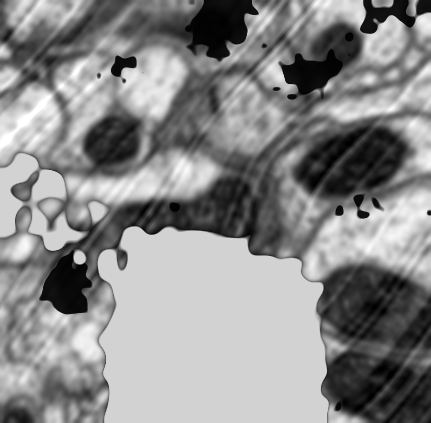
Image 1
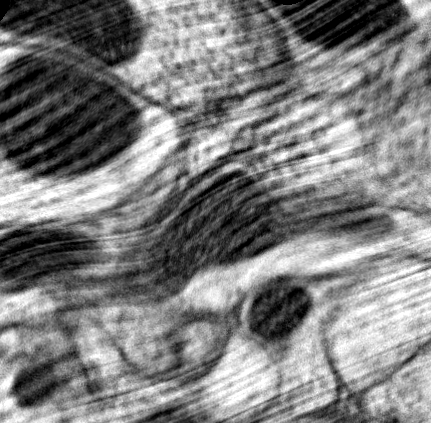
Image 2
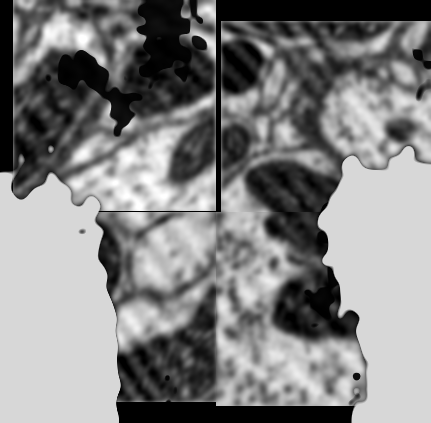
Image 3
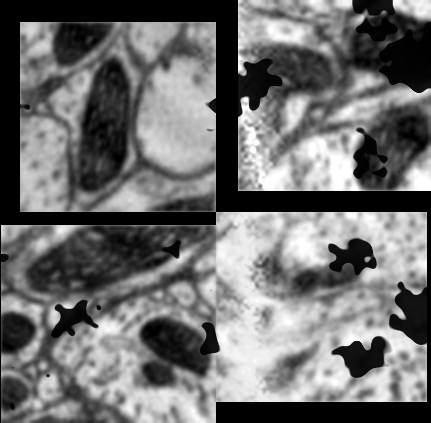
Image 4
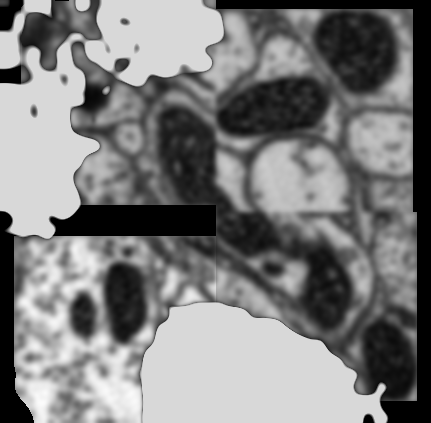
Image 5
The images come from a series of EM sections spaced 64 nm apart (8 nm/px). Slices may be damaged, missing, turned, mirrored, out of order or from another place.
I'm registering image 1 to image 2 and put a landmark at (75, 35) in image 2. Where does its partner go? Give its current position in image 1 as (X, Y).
(402, 371)

